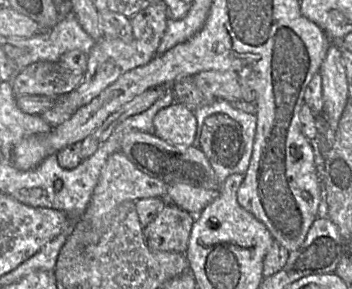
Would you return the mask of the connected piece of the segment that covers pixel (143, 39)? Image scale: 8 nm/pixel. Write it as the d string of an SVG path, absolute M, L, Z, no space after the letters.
M164 1L153 4L129 18L133 29L133 40L126 43L118 38L107 38L105 35L94 42L88 56L87 70L81 85L71 93L55 100L50 109L43 112L41 117L56 127L68 120L80 108L89 104L106 88L117 81L123 74L149 63L155 56L167 27L167 6Z

